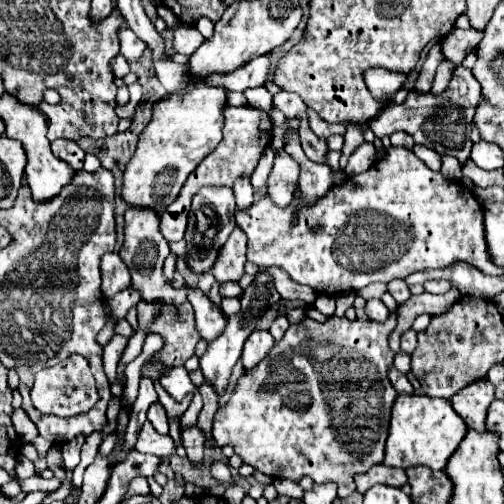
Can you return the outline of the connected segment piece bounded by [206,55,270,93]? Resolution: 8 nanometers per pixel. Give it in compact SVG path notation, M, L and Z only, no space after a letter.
M262 55L256 57L252 61L248 61L248 65L242 65L240 69L236 69L234 73L228 75L212 75L206 79L208 85L220 85L222 89L228 91L246 91L248 87L260 87L266 83L268 77L268 67L270 67L270 55Z

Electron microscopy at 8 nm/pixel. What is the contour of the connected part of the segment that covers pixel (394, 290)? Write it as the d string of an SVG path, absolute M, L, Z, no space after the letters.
M396 279L396 281L390 281L388 283L388 293L398 301L398 303L404 303L412 293L408 289L408 285L402 281L402 279Z

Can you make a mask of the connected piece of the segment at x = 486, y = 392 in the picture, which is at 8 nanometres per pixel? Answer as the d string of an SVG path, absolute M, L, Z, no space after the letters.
M480 379L464 387L460 393L456 393L450 399L450 405L452 409L456 409L456 413L462 417L462 421L470 429L484 433L486 431L486 423L484 423L486 411L492 401L494 401L494 385L486 379Z

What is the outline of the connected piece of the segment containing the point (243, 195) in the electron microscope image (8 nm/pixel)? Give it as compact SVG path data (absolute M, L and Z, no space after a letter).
M238 179L232 189L234 189L234 195L236 195L238 209L248 209L248 205L254 203L254 189L252 189L248 179Z

